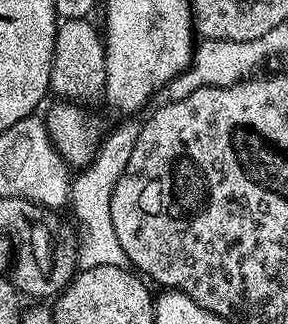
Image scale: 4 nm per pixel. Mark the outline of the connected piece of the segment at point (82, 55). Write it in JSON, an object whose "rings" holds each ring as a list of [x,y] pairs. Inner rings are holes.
{"rings":[[[90,19],[59,20],[55,30],[55,49],[51,67],[50,91],[67,102],[87,102],[104,95],[107,87],[105,58],[107,45],[104,37],[91,25]]]}

